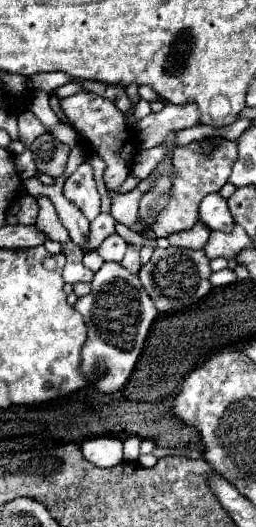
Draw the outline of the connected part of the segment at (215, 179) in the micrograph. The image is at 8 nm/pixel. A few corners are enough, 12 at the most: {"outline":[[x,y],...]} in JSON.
{"outline":[[237,141],[213,155],[197,143],[175,147],[169,203],[149,229],[169,237],[197,223],[197,207],[219,191]]}

